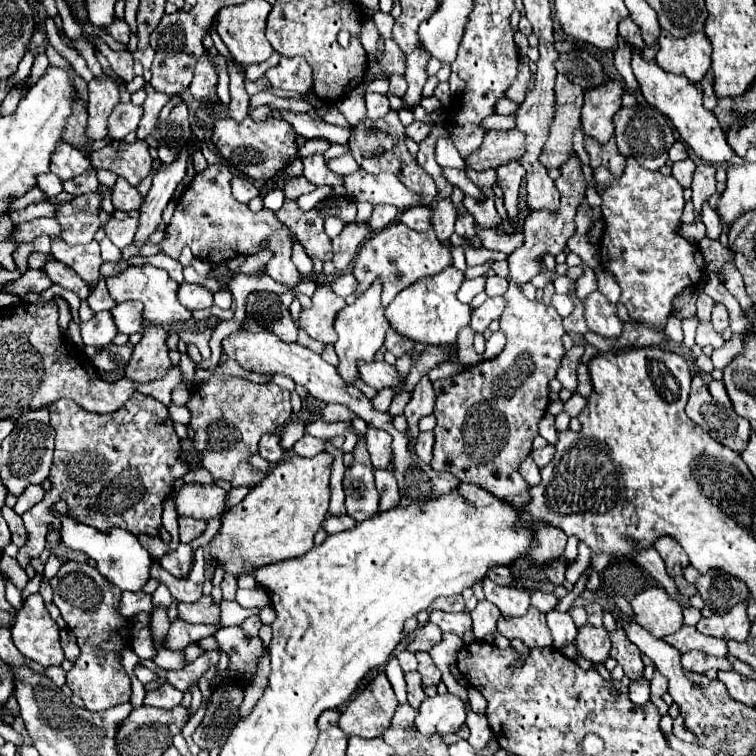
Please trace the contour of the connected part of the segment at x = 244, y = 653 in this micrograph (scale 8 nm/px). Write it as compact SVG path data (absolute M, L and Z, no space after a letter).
M239 626L219 628L213 636L221 644L221 648L231 656L229 670L239 672L243 682L249 684L257 666L257 658L263 654L261 638L245 636Z

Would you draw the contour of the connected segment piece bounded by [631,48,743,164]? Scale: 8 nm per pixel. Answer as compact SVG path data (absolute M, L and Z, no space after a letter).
M635 48L633 50L633 60L631 60L631 66L633 66L633 74L639 82L639 88L641 88L641 94L643 98L655 106L657 110L661 110L669 120L671 124L675 126L675 130L679 132L681 140L693 148L693 152L709 162L709 164L725 164L725 162L733 162L733 164L741 164L743 160L735 154L735 150L727 144L725 140L725 132L723 128L719 126L717 122L717 116L707 110L703 106L703 92L697 84L689 82L685 76L677 76L677 74L669 74L665 70L661 70L657 66L655 60L645 60L641 50Z

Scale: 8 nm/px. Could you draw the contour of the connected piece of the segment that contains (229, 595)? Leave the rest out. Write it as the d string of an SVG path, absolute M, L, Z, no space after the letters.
M225 574L223 582L221 582L221 590L223 590L223 598L225 598L225 600L235 600L237 578L235 578L233 574Z

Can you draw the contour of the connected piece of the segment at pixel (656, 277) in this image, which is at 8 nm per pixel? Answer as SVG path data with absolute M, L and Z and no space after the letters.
M627 158L625 172L621 176L613 176L607 166L599 166L593 172L595 188L603 200L601 212L605 222L605 232L599 242L601 266L611 272L621 288L621 302L629 310L629 316L635 322L645 322L649 326L665 328L667 316L673 312L673 300L691 284L699 284L705 274L705 260L697 248L697 244L687 242L681 234L681 212L685 206L683 188L673 176L665 176L661 172L651 172L635 158Z

